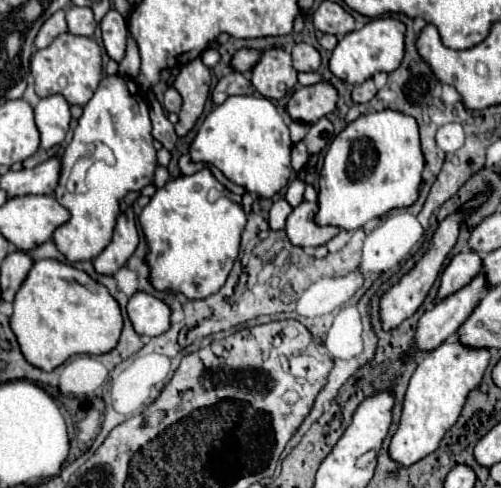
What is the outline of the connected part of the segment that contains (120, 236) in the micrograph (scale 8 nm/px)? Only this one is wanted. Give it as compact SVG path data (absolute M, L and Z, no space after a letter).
M130 208L118 218L118 224L114 228L114 238L110 246L94 260L96 272L102 274L114 274L118 268L126 264L126 260L134 254L138 246L138 230L136 230L136 216Z

